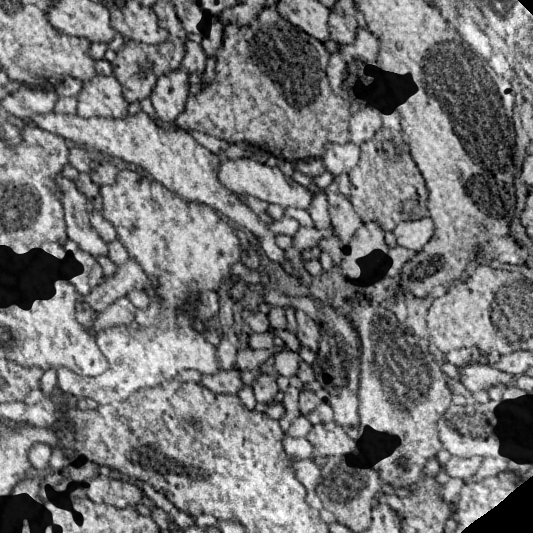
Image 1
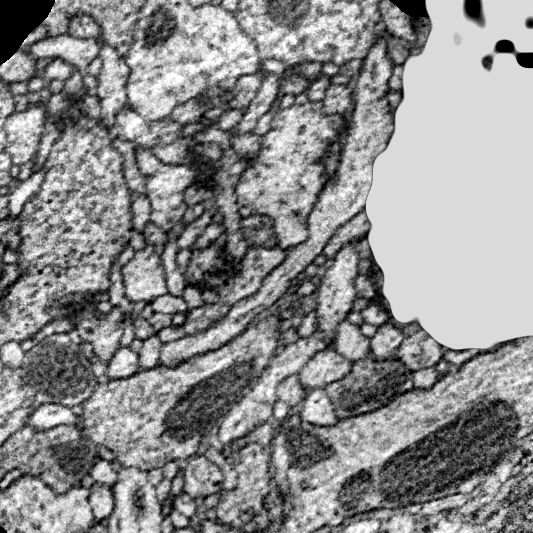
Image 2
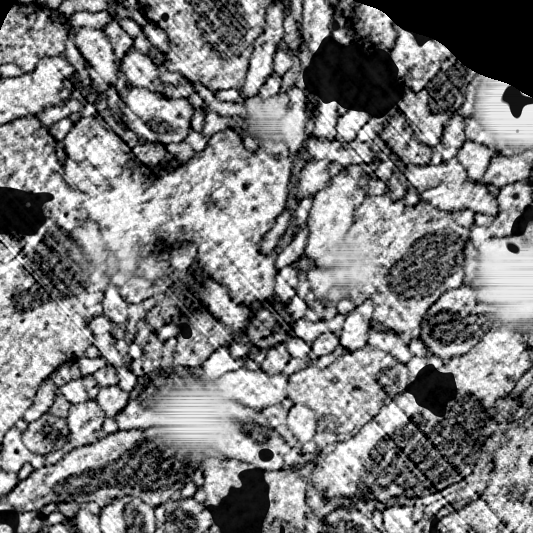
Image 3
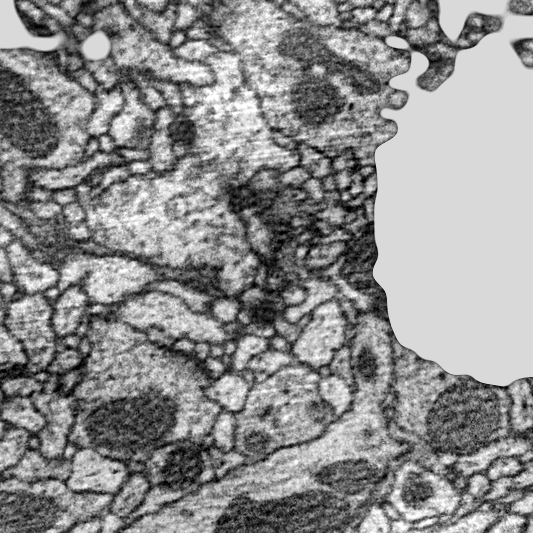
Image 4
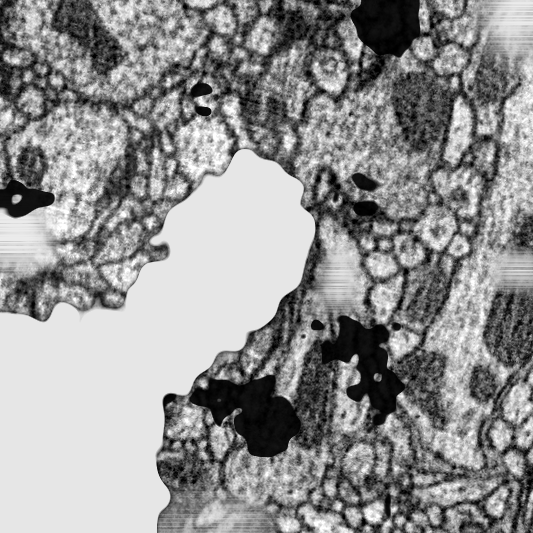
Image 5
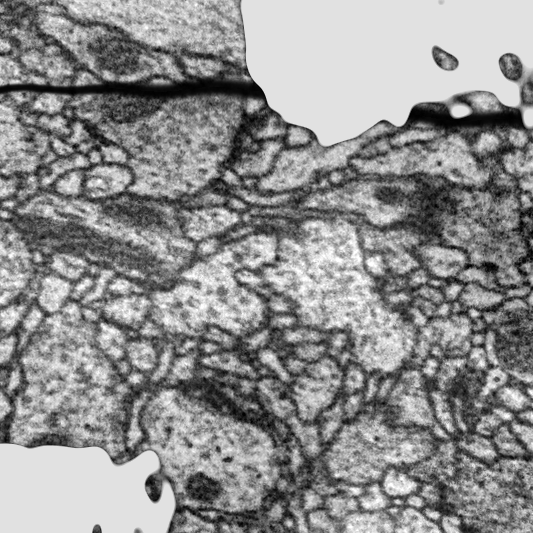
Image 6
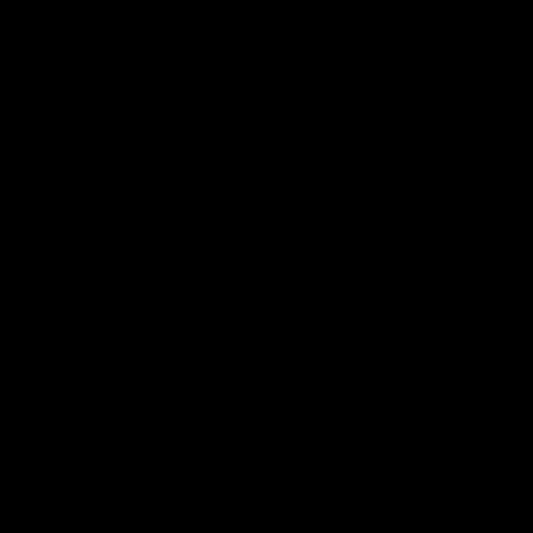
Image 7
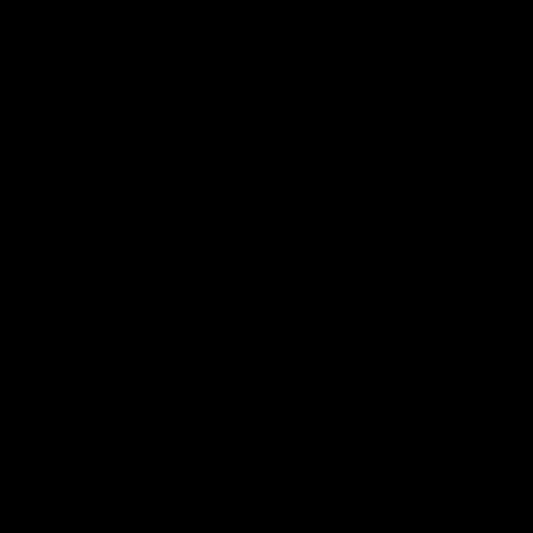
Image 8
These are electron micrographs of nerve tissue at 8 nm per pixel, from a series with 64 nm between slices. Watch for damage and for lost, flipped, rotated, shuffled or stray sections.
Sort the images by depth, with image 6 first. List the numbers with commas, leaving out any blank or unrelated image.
6, 5, 2, 1, 4, 3

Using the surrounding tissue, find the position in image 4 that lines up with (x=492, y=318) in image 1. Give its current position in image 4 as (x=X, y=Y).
(x=452, y=391)

